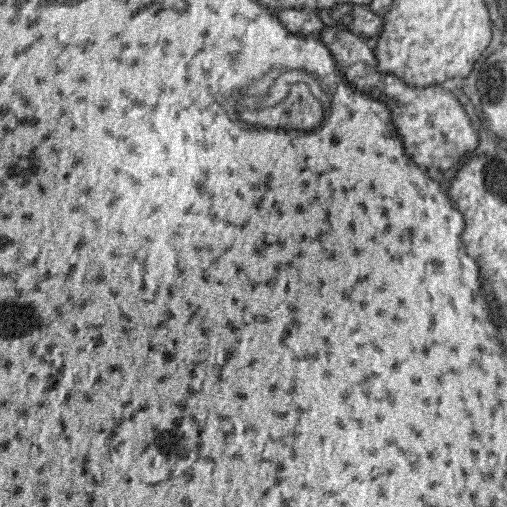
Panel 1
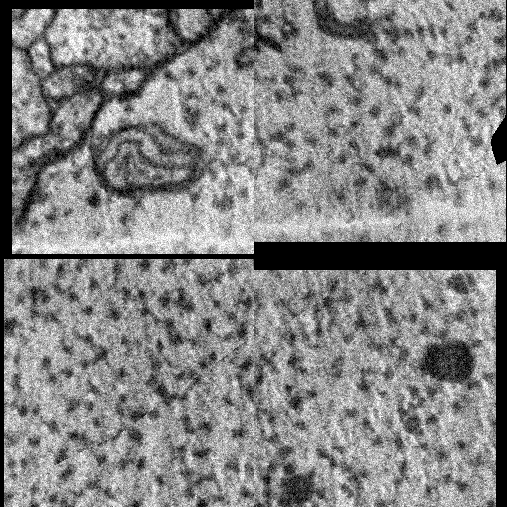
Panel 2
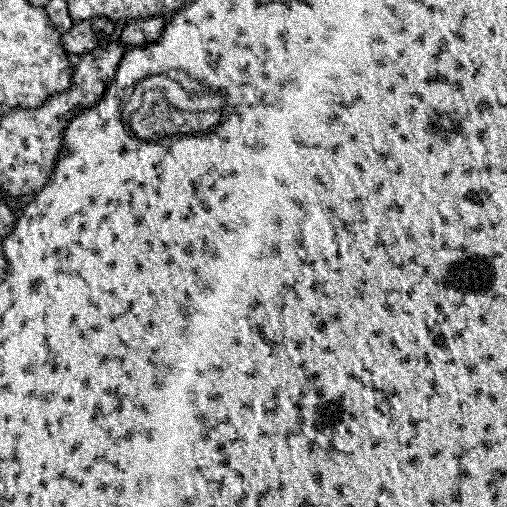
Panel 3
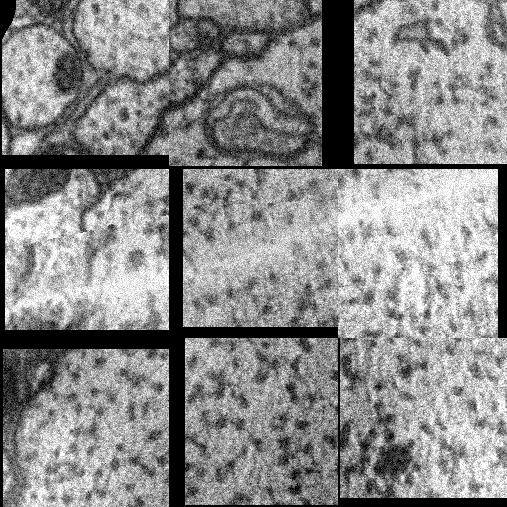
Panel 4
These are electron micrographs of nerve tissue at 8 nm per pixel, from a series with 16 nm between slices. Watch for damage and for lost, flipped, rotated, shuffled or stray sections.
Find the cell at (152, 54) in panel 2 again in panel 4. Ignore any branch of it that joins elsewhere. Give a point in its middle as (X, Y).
(269, 0)

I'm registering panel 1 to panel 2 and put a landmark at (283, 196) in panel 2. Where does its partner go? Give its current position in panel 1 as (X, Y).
(133, 161)

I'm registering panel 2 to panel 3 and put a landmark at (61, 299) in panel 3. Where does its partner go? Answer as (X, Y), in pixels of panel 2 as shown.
(35, 340)

